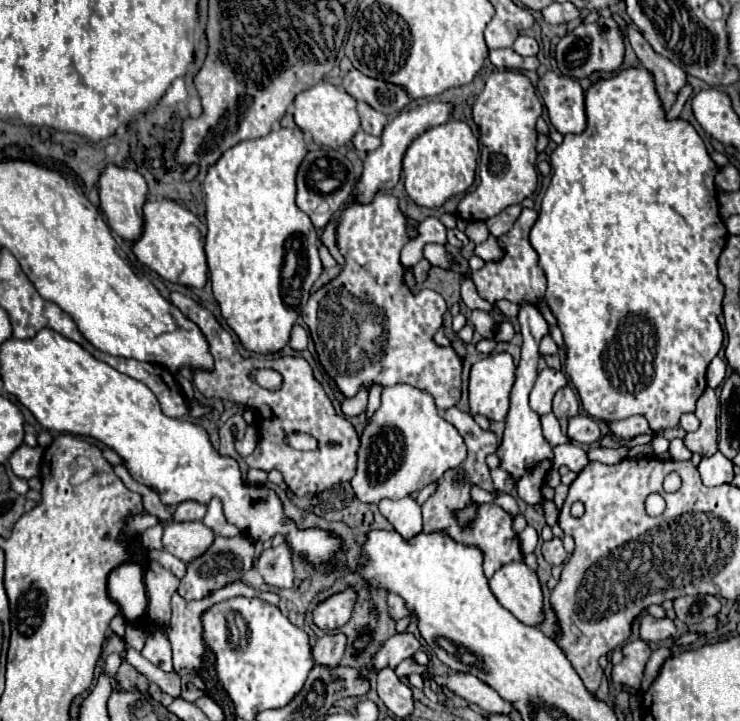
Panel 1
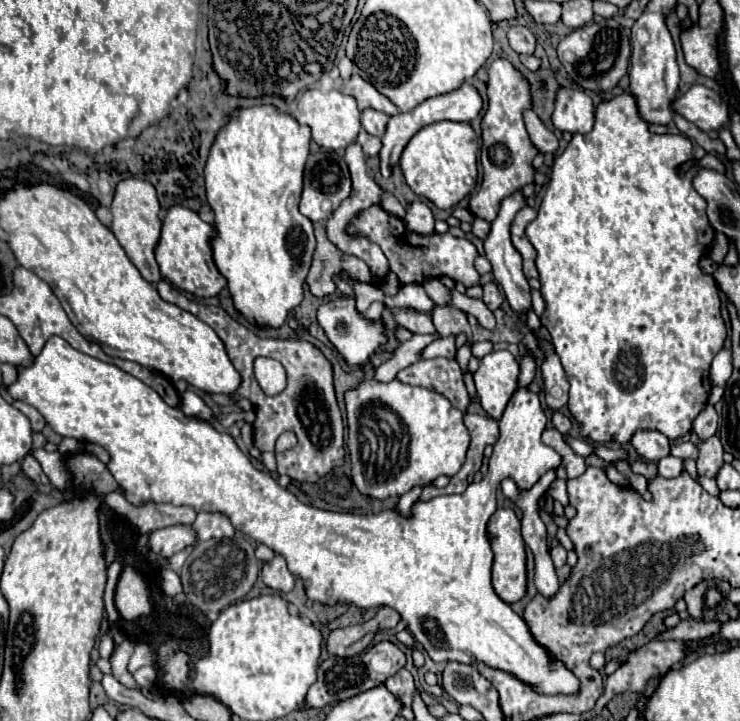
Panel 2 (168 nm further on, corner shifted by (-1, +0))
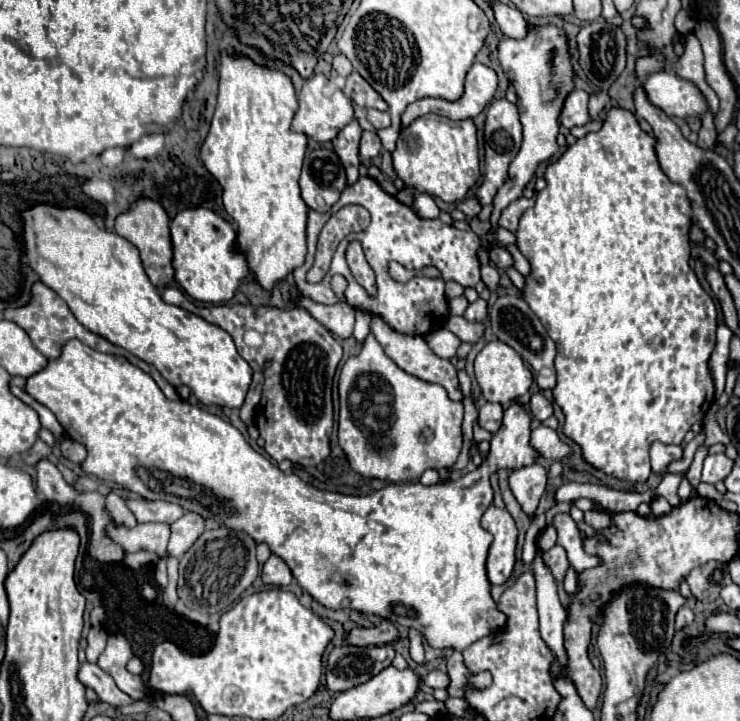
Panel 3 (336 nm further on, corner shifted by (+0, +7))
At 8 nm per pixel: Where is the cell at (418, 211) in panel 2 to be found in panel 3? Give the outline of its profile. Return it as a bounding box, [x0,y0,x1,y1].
[412,193,440,219]

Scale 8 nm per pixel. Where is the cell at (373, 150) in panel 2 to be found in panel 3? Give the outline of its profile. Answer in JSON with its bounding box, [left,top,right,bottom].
[360,131,382,159]

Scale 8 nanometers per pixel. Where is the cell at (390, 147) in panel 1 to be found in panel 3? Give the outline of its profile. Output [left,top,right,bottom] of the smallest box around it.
[402,63,498,129]

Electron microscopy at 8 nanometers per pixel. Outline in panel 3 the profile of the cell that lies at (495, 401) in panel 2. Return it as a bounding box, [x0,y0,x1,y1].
[474,341,534,403]

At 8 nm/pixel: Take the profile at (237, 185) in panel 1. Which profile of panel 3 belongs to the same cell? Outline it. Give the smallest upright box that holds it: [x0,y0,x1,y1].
[200,53,308,293]

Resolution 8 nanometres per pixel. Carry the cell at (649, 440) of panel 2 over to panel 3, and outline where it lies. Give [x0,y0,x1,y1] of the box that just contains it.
[650,441,682,475]

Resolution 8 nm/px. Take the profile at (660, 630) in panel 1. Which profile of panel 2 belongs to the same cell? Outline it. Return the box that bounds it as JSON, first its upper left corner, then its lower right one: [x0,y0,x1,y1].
[659,620,721,640]

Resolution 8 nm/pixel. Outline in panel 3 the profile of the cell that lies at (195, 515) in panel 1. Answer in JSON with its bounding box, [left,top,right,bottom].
[126,499,186,523]

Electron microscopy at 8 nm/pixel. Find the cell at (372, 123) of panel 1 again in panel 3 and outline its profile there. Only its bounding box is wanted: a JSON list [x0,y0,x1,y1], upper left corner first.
[366,109,390,129]

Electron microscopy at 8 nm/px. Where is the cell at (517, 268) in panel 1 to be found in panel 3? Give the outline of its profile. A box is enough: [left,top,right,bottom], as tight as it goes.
[500,197,534,233]

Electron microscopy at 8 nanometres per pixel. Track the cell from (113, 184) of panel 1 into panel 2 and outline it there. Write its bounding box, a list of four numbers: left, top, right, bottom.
[111,178,161,284]

